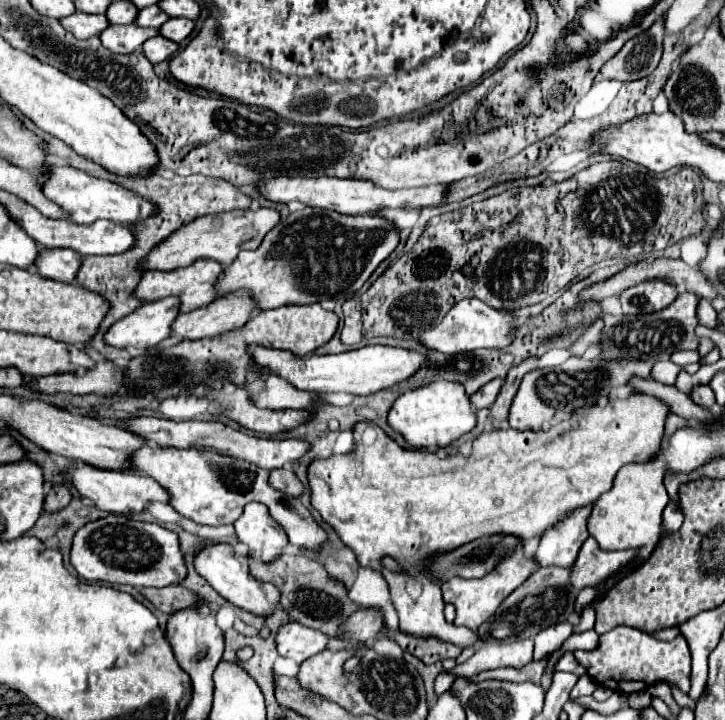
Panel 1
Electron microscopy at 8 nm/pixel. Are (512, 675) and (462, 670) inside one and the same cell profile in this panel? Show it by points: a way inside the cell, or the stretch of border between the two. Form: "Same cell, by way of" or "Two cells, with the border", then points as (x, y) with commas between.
Two cells, with the border (470, 679), (482, 672), (495, 670), (496, 668), (510, 667), (520, 669), (533, 661)

